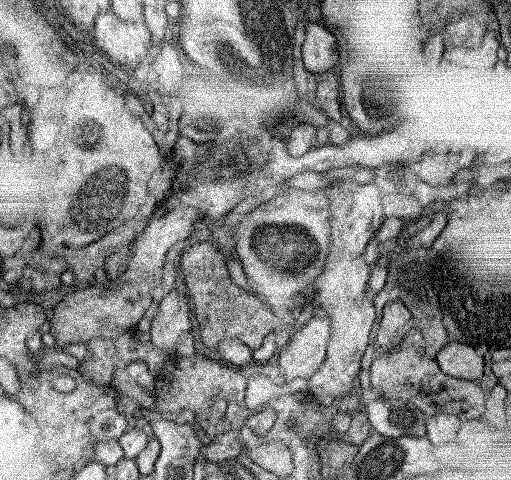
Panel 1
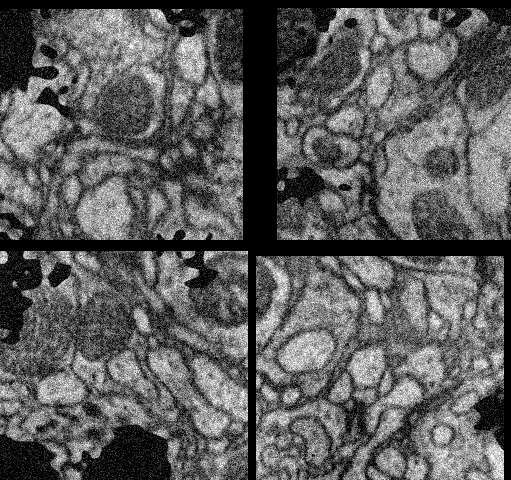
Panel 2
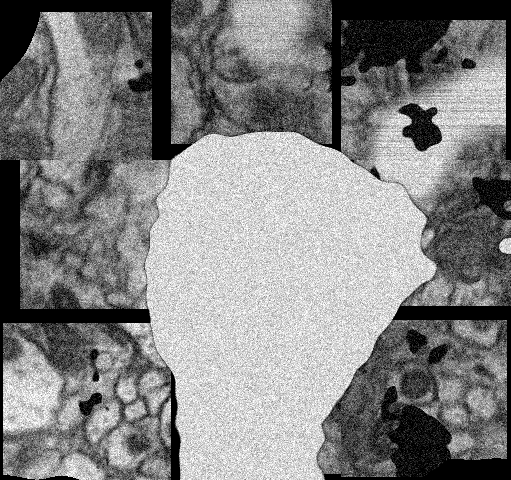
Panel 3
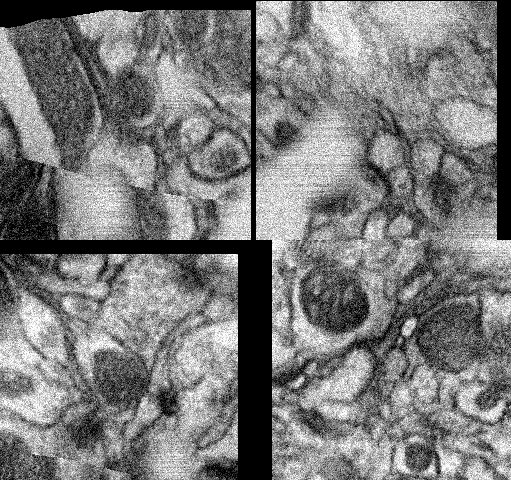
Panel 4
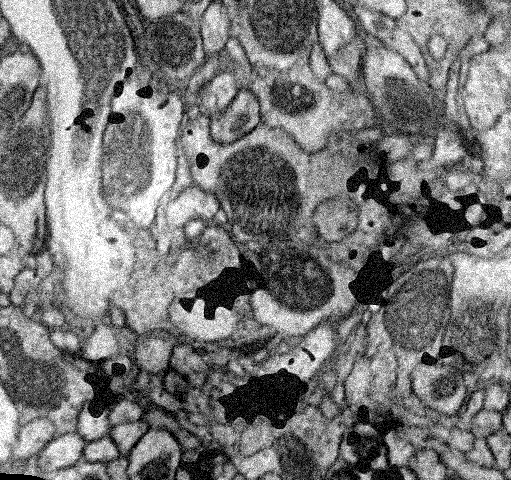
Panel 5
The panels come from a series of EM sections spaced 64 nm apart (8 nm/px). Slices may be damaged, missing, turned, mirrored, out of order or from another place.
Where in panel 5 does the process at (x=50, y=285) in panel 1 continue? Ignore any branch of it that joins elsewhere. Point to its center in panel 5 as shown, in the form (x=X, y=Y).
(x=1, y=240)

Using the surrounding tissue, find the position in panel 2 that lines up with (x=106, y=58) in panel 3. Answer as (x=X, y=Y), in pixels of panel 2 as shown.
(x=471, y=123)

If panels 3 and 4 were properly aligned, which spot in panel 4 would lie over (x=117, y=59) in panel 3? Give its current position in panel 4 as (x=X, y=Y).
(x=87, y=139)

